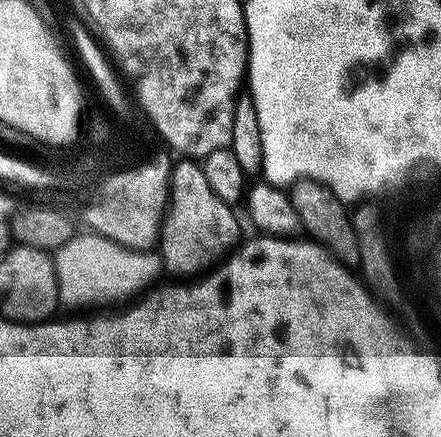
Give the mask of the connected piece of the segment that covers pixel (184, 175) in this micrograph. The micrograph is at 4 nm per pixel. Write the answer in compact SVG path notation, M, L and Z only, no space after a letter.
M188 158L179 162L181 164L173 167L168 185L168 200L158 235L158 255L165 273L173 272L176 278L192 278L207 273L237 247L241 239L240 224L232 213L235 212L233 205L222 202L222 198L210 190L203 167Z

